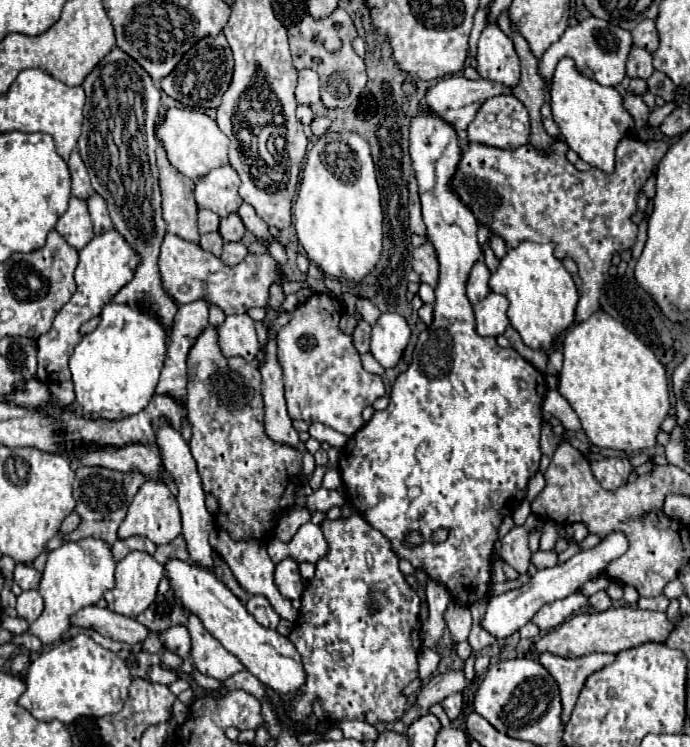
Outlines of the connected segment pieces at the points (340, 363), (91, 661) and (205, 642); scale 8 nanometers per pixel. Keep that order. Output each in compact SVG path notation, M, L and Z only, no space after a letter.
M313 294L309 300L299 304L297 310L293 312L289 324L285 324L277 334L279 366L283 368L287 412L293 420L305 420L307 424L321 422L345 436L353 436L365 424L365 420L361 416L363 408L371 406L377 398L381 398L385 394L385 384L383 384L381 376L371 374L361 366L361 356L353 346L353 336L343 334L339 330L339 320L341 320L343 312L345 312L343 304L329 294Z
M77 634L31 660L25 676L27 690L21 694L19 704L41 722L61 720L71 724L81 716L101 718L119 712L131 682L133 676L127 664L115 652L105 650L87 634Z
M189 614L187 630L191 634L191 658L197 672L223 682L245 668L237 656L225 650L223 644L205 630L199 616Z

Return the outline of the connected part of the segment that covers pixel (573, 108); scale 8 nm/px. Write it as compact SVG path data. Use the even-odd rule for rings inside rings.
M563 58L555 68L549 96L553 120L559 126L567 146L577 152L577 156L587 164L607 174L615 172L615 148L619 140L623 140L623 136L635 130L635 122L625 110L621 94L615 88L607 88L597 84L595 80L585 78L575 70L571 58Z

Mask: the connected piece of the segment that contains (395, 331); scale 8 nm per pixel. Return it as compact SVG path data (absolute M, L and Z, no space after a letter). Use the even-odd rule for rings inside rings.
M381 314L371 332L371 354L383 368L393 368L407 348L411 328L401 314Z

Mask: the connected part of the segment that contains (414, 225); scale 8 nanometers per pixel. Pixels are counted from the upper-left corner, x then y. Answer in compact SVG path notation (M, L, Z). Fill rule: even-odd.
M415 176L409 178L409 230L419 236L425 236L425 232L427 232L423 216L421 216L421 204L419 204Z

